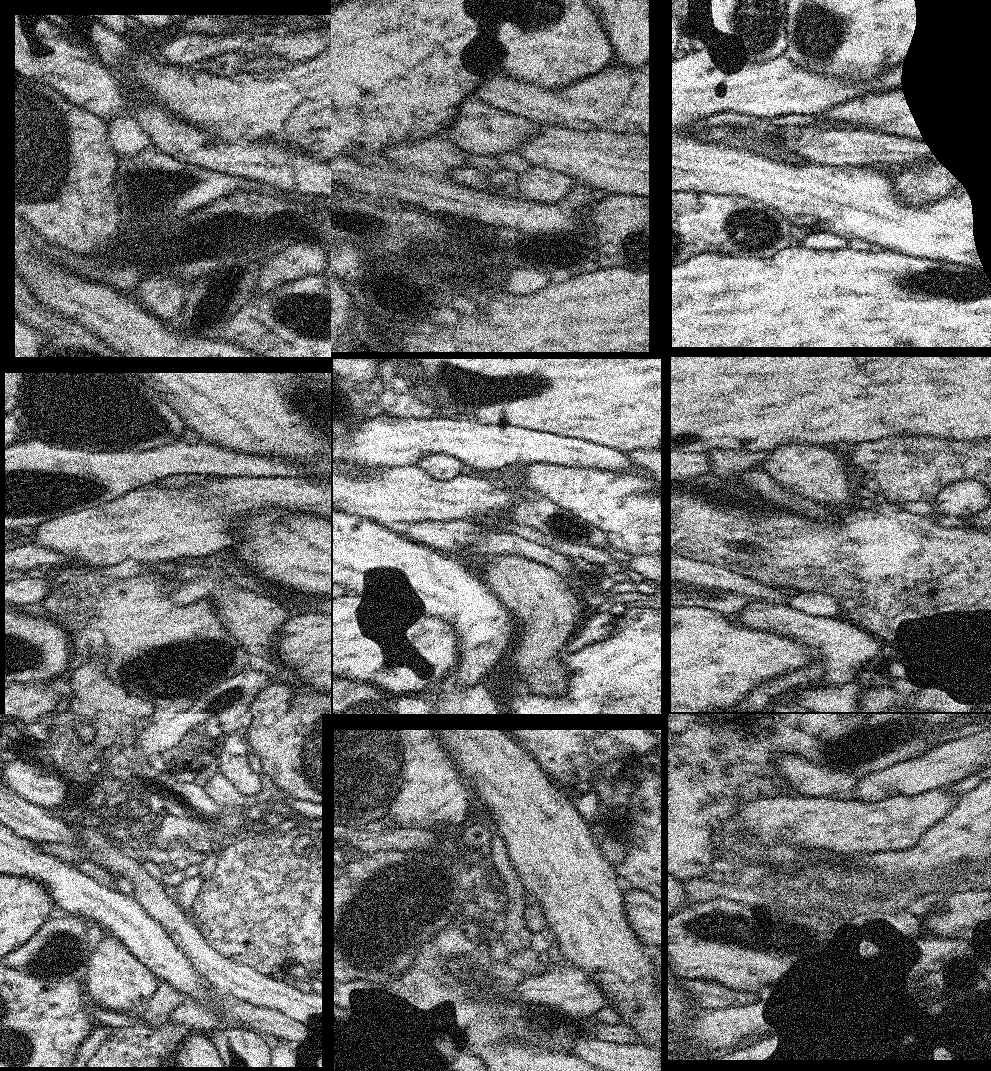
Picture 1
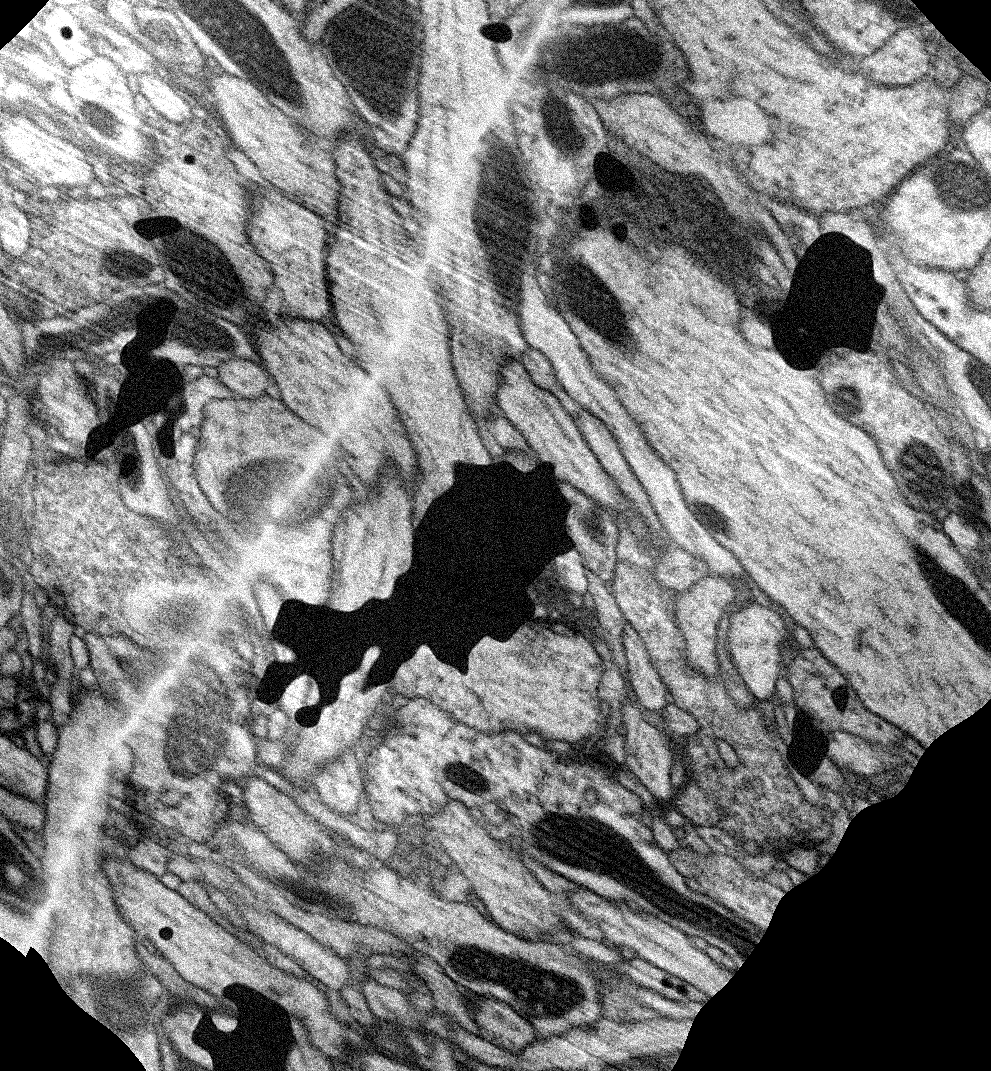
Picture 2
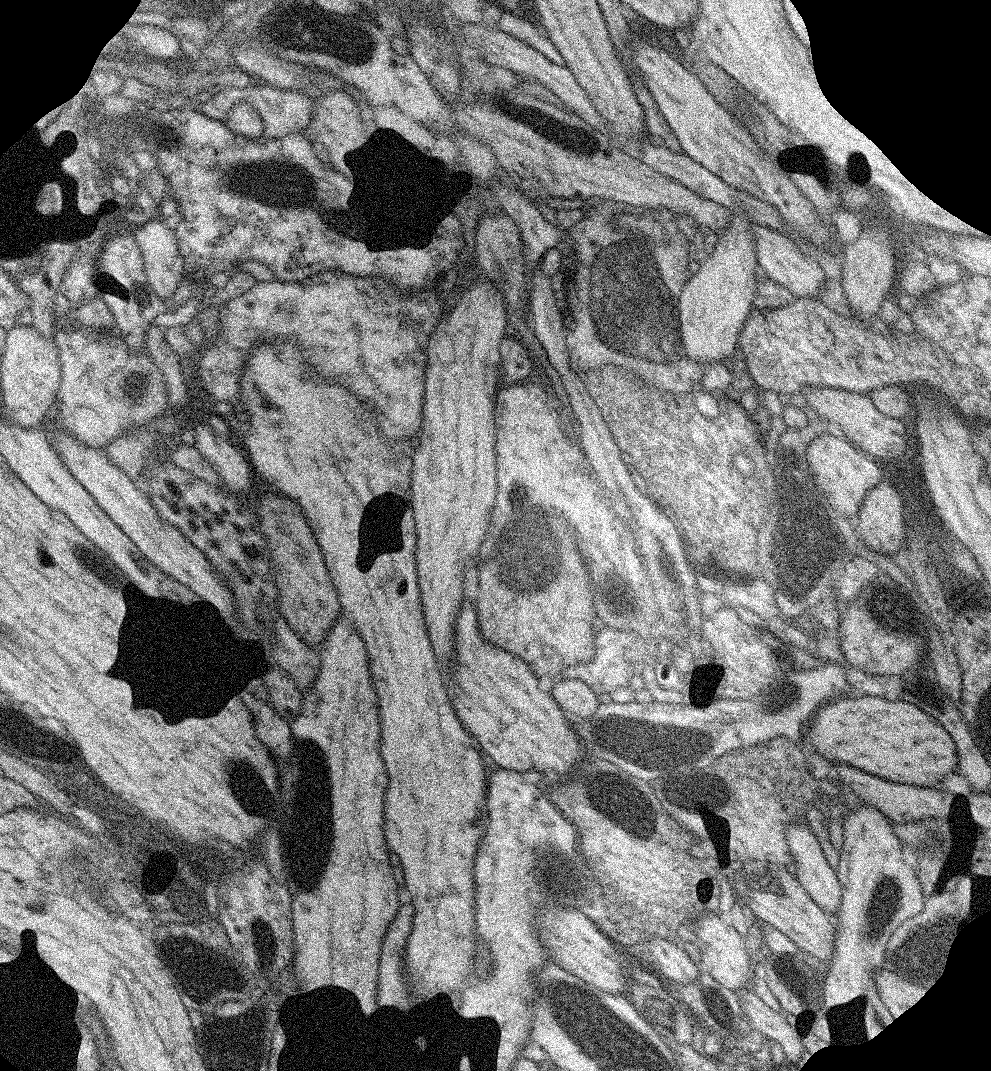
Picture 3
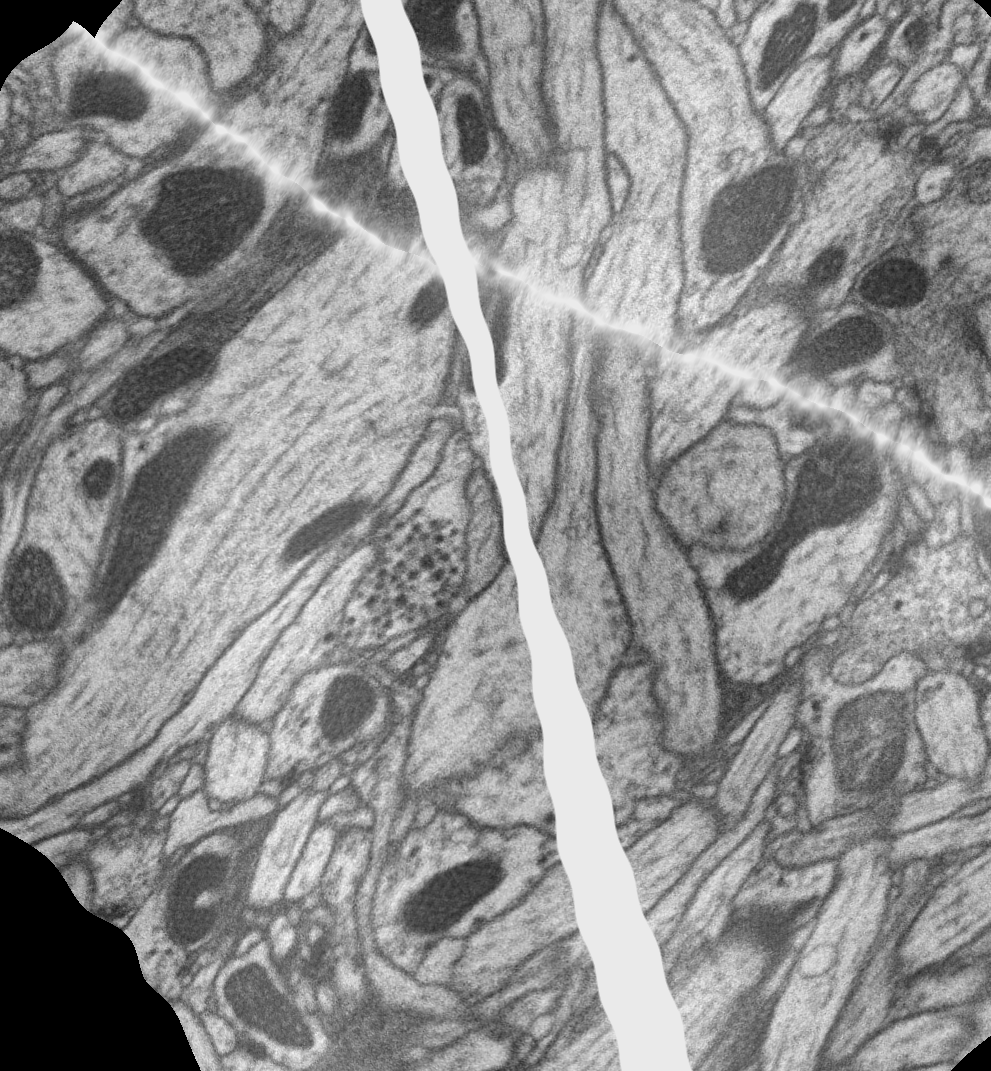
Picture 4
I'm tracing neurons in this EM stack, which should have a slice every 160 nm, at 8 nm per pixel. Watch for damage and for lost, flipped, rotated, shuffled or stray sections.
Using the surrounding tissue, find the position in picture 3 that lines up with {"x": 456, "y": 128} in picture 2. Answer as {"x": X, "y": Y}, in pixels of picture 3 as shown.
{"x": 336, "y": 933}

